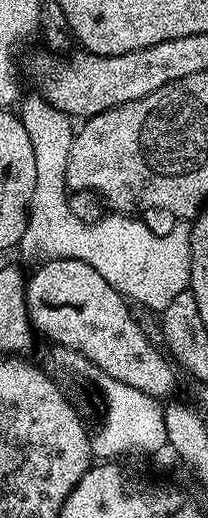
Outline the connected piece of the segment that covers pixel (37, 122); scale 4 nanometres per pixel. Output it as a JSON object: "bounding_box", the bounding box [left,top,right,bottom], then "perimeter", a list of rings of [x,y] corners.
{"bounding_box":[17,96,190,312],"perimeter":[[[41,96],[34,98],[23,97],[20,102],[20,117],[24,124],[24,132],[28,132],[28,140],[32,140],[32,152],[36,156],[36,188],[32,192],[30,209],[26,212],[26,227],[24,236],[18,241],[17,253],[22,253],[22,258],[26,262],[41,264],[51,262],[57,258],[71,258],[80,260],[84,264],[92,264],[116,292],[125,296],[131,303],[139,302],[142,306],[154,312],[160,312],[168,308],[168,303],[175,296],[180,296],[190,285],[188,276],[188,232],[189,225],[174,224],[167,234],[157,234],[154,230],[149,230],[142,222],[133,222],[131,215],[126,212],[110,212],[105,216],[93,221],[85,222],[80,220],[68,209],[68,187],[66,185],[66,153],[68,148],[72,148],[75,127],[69,114],[60,112],[48,100]]]}

